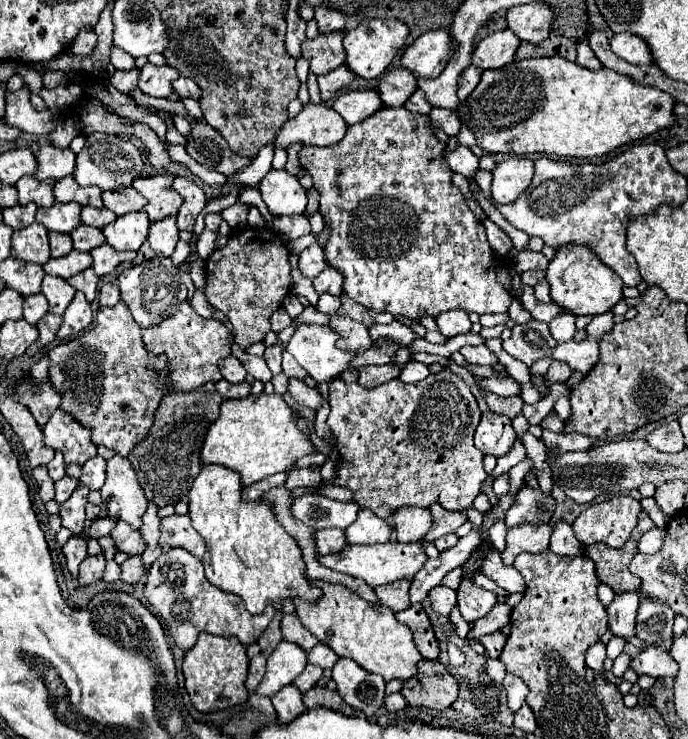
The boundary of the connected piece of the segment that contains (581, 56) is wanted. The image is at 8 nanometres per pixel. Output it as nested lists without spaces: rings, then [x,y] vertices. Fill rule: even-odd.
[[[586,39],[578,45],[576,63],[578,63],[578,65],[584,65],[586,69],[600,69],[600,67],[602,67],[600,61],[598,61],[598,57],[592,53],[592,49],[590,49],[590,45],[588,45]]]

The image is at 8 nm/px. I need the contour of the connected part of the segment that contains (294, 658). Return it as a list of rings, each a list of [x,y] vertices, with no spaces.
[[[280,641],[280,645],[268,657],[268,669],[258,685],[258,695],[272,697],[284,685],[290,685],[306,667],[306,651],[290,641]]]

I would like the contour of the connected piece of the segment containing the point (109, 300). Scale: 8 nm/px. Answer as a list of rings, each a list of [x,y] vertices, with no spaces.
[[[104,283],[100,289],[100,305],[114,307],[118,301],[120,301],[120,291],[116,289],[116,283]]]

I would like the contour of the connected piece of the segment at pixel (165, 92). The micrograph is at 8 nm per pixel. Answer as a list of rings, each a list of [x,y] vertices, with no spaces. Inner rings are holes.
[[[146,63],[140,69],[140,81],[138,81],[138,89],[144,91],[146,95],[152,97],[170,97],[172,95],[172,81],[178,79],[178,69],[170,67],[170,65],[162,65],[156,67],[152,63]]]

